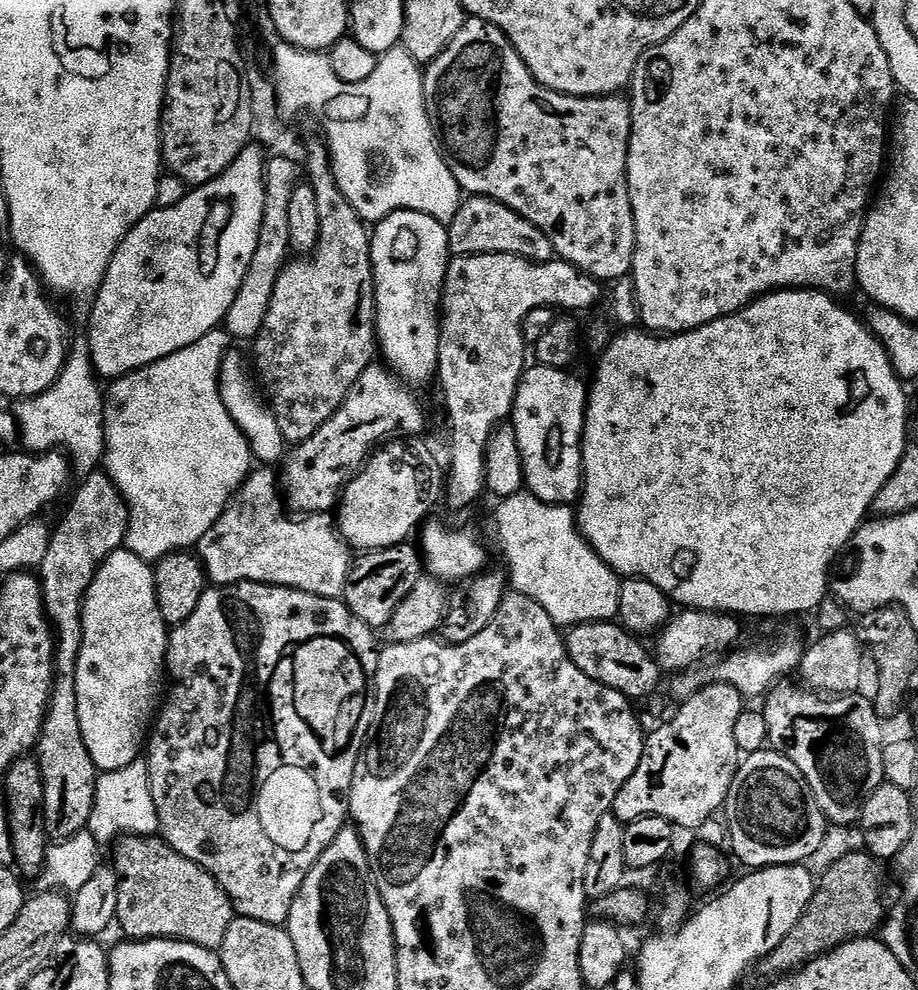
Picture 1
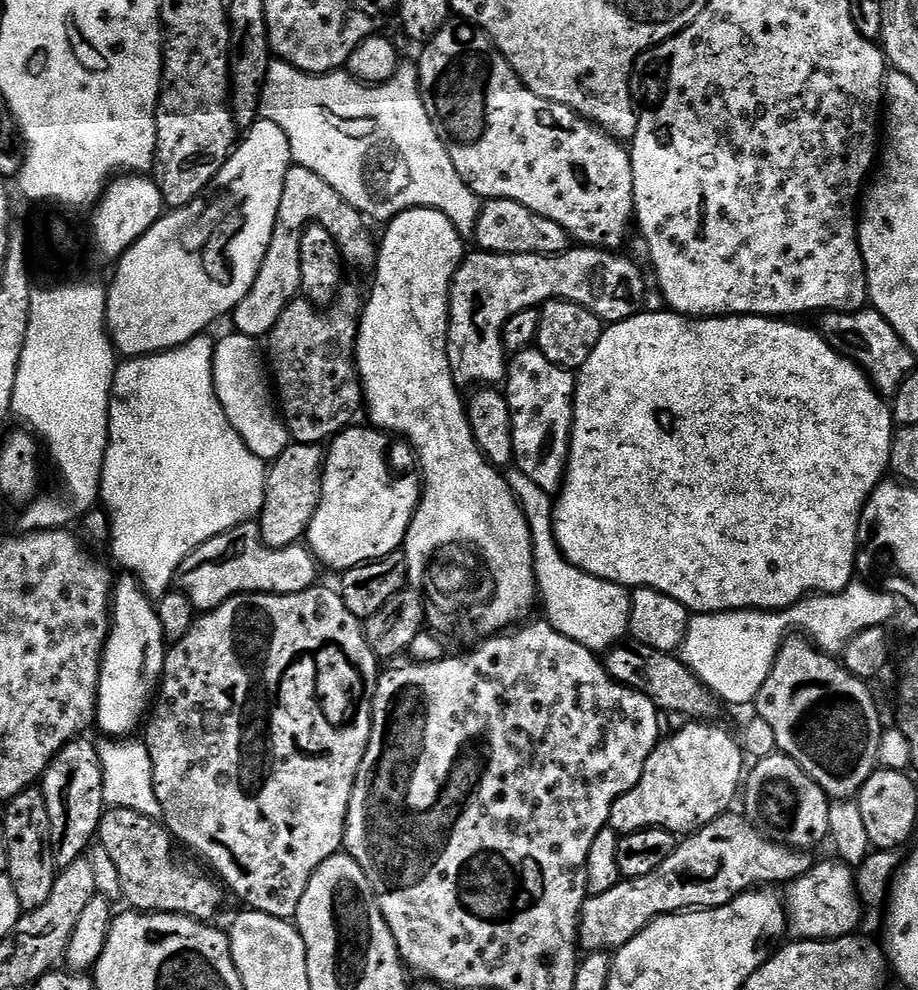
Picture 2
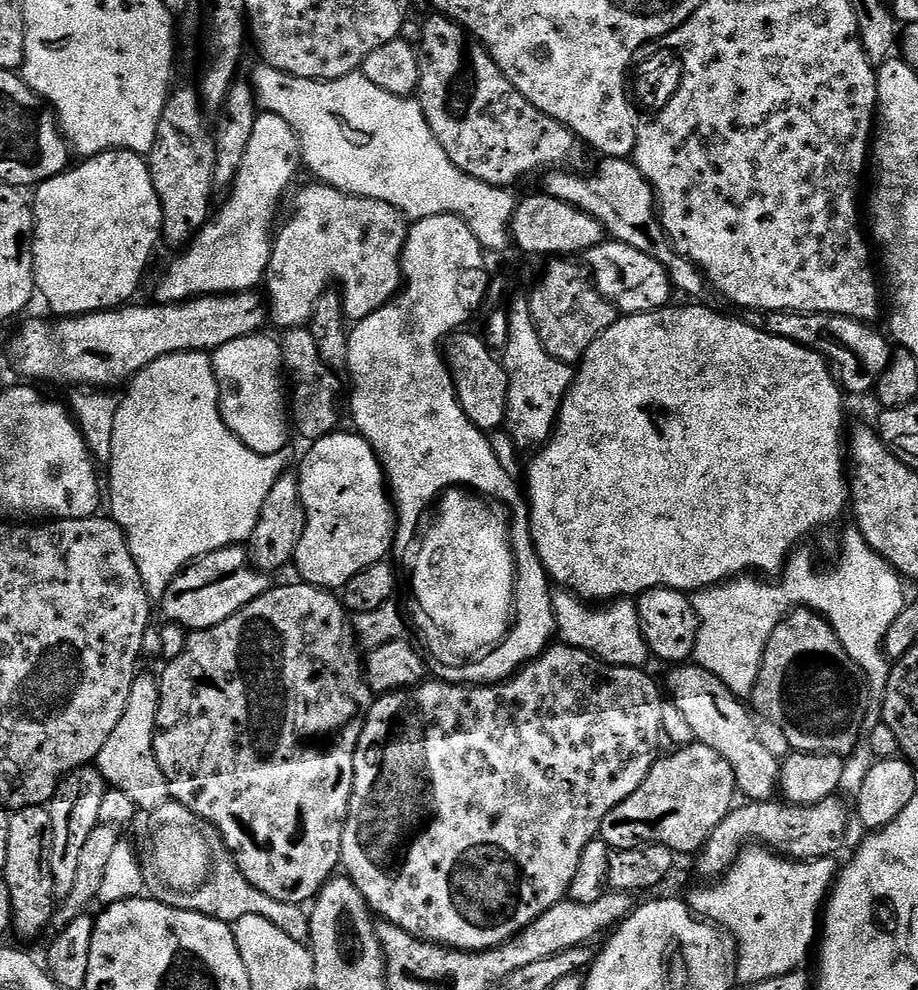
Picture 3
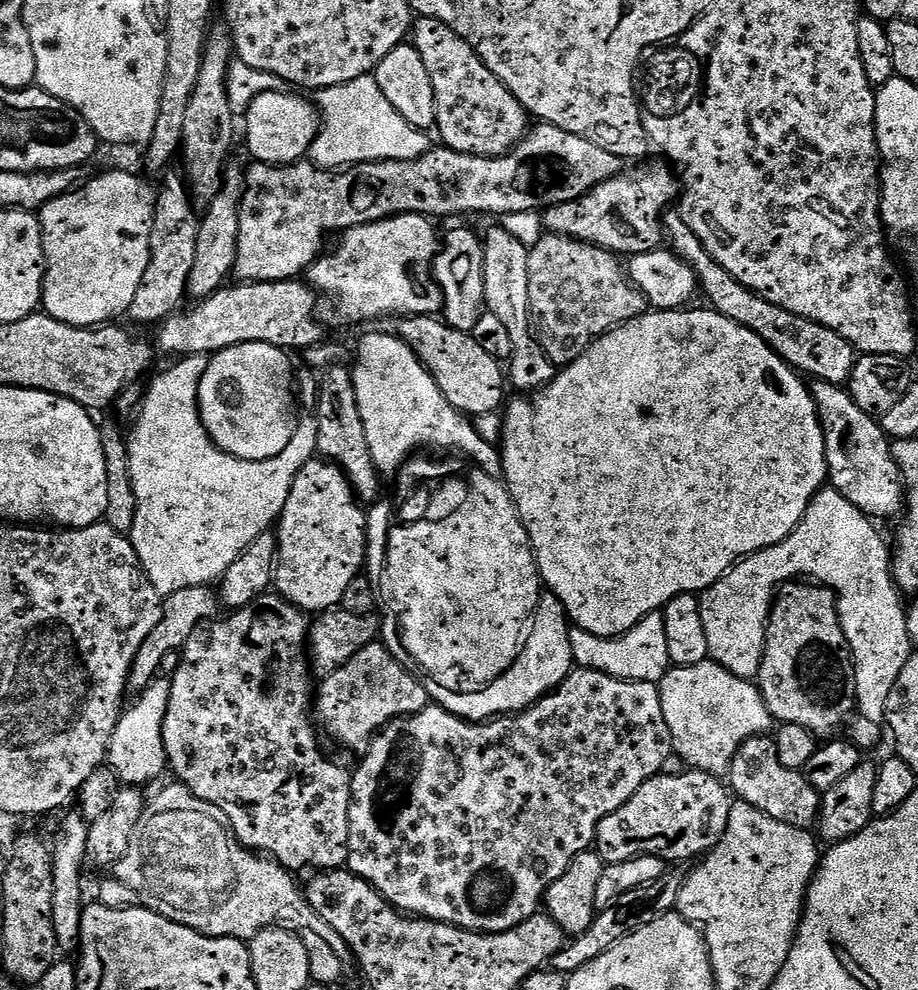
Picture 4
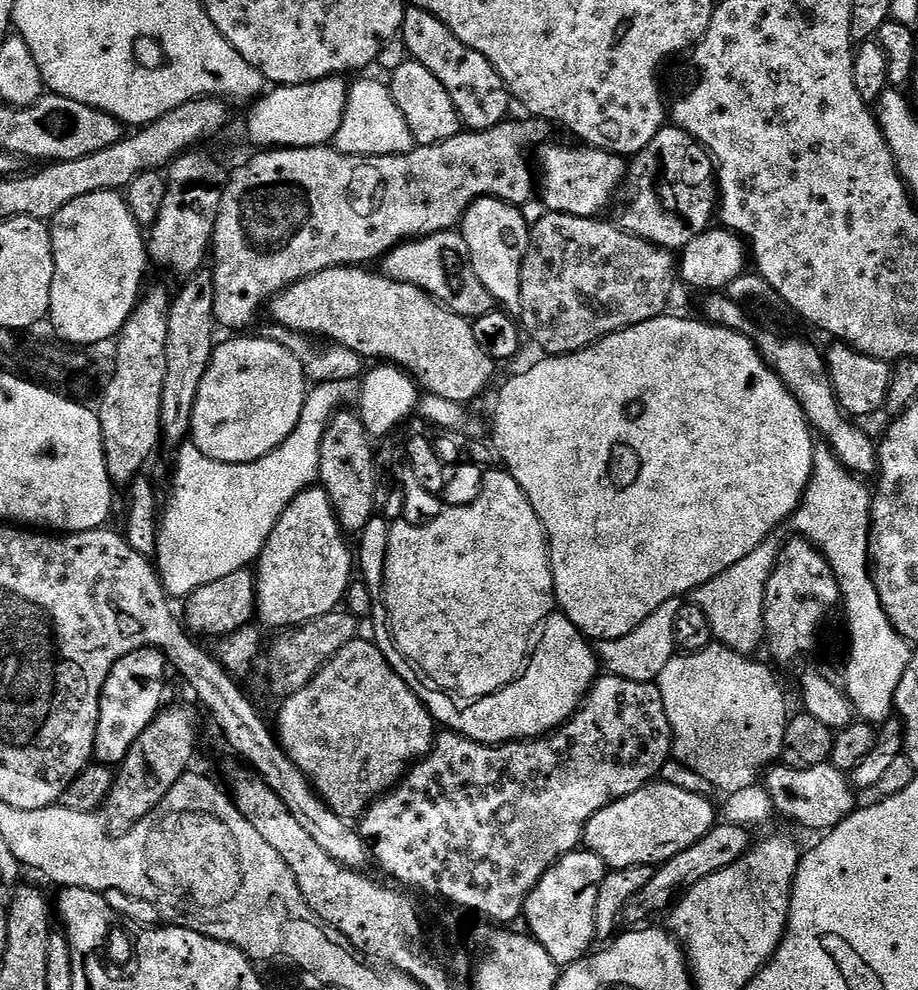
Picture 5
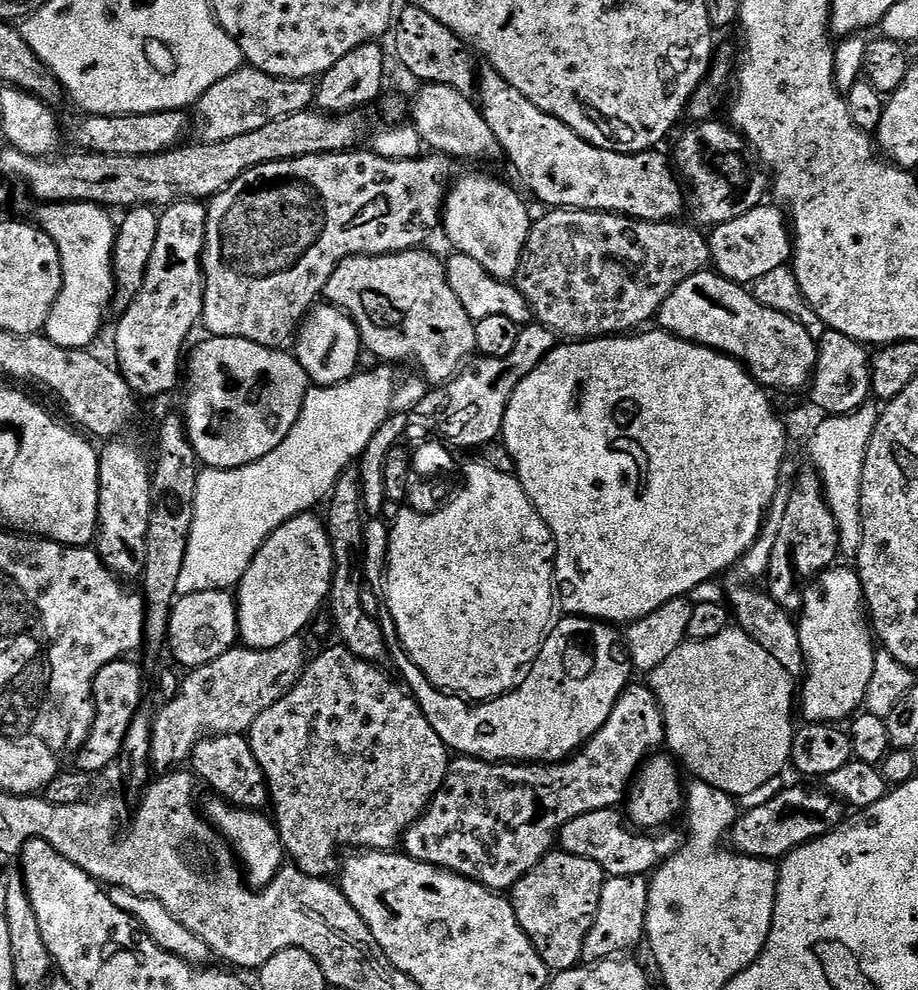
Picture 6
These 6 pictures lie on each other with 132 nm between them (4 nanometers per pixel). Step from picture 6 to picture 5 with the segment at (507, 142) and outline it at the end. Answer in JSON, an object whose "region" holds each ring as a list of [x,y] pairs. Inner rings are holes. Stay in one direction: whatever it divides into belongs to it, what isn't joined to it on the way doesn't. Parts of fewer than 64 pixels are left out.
{"region":[[[549,143],[539,149],[540,172],[538,168],[538,196],[544,201],[549,212],[561,212],[571,216],[599,217],[600,212],[608,204],[608,199],[619,190],[625,187],[630,176],[630,168],[625,157],[617,156],[615,152],[604,152],[600,148],[591,146],[576,146],[580,148],[559,148],[558,145]]]}

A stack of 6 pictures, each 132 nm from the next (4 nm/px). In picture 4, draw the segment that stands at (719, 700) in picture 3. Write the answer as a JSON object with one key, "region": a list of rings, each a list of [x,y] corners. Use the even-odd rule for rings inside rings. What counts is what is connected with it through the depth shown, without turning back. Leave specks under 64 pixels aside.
{"region":[[[771,735],[752,736],[740,747],[730,769],[731,776],[731,791],[737,797],[740,795],[752,810],[799,828],[811,829],[820,819],[822,793],[809,782],[803,771],[787,769],[779,761],[776,741]]]}

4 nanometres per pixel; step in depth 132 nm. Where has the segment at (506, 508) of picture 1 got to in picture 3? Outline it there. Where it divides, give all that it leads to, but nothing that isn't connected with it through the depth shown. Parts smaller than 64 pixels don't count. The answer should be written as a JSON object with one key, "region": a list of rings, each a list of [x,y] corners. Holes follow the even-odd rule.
{"region":[[[565,595],[563,604],[562,600],[562,640],[571,648],[581,648],[587,652],[591,652],[593,656],[604,661],[605,664],[616,664],[619,668],[644,668],[647,660],[650,660],[648,644],[644,640],[642,634],[642,626],[640,625],[639,607],[631,599],[620,598],[615,602],[609,603],[601,612],[588,612],[584,616],[585,605],[581,603],[575,595]]]}

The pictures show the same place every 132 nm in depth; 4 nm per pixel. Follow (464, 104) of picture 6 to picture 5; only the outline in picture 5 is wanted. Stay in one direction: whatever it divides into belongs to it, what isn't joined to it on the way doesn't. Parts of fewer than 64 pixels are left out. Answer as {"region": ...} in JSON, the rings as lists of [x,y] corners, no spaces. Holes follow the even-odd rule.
{"region":[[[404,58],[392,72],[390,87],[394,102],[398,110],[402,110],[402,118],[406,118],[406,126],[419,147],[441,144],[462,131],[460,119],[454,104],[450,102],[450,96],[446,94],[446,88],[442,82],[438,82],[438,78],[434,78],[434,74],[430,74],[430,70],[426,70],[426,66],[422,66],[422,62]]]}

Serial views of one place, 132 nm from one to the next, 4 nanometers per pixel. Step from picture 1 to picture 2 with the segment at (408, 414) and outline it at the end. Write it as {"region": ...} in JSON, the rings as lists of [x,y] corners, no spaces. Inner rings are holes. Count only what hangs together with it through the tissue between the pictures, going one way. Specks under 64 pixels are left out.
{"region":[[[292,442],[276,460],[271,461],[264,487],[264,509],[258,523],[262,538],[272,548],[299,544],[307,537],[310,522],[320,505],[325,455],[321,445]]]}

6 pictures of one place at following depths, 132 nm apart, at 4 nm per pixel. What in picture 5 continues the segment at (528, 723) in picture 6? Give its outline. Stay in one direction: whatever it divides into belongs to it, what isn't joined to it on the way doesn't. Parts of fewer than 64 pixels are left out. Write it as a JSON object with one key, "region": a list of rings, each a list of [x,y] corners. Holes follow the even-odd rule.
{"region":[[[373,607],[370,623],[374,630],[373,643],[381,650],[391,669],[424,702],[437,725],[457,732],[467,740],[477,740],[480,744],[510,744],[535,740],[561,728],[584,703],[588,691],[602,672],[597,649],[588,637],[583,636],[578,626],[574,626],[574,622],[570,622],[563,612],[553,612],[549,620],[547,617],[543,621],[538,646],[528,657],[527,665],[518,679],[510,686],[497,687],[495,691],[481,693],[480,696],[466,696],[460,690],[442,686],[428,670],[424,670],[424,666],[410,666],[410,662],[406,662],[394,644],[388,612],[384,607]]]}

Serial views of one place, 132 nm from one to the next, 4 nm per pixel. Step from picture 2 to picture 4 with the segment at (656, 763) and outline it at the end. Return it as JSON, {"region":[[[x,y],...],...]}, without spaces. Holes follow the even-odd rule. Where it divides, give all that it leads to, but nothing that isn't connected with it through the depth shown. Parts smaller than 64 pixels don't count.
{"region":[[[686,770],[680,776],[653,776],[614,814],[602,818],[595,851],[605,864],[639,856],[660,856],[666,862],[695,861],[711,852],[727,832],[733,819],[731,799],[725,781],[708,772]]]}

